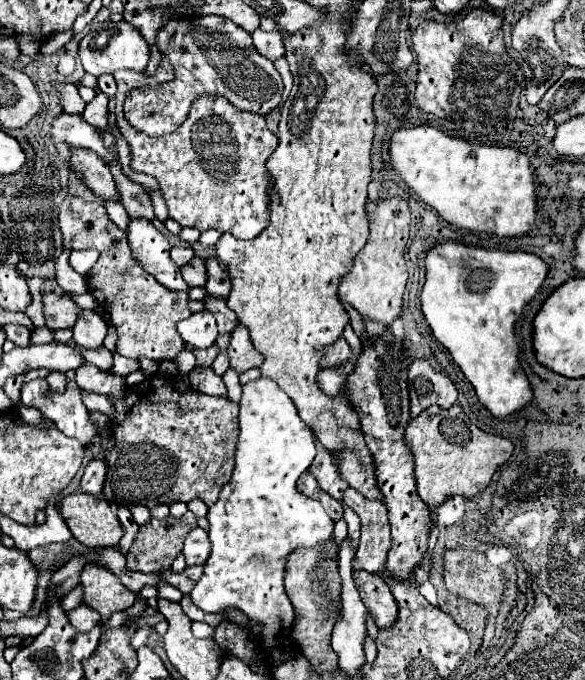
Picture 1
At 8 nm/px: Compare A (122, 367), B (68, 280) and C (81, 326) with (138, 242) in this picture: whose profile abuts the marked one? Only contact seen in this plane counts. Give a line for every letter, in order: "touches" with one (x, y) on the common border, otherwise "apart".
A: apart
B: apart
C: apart

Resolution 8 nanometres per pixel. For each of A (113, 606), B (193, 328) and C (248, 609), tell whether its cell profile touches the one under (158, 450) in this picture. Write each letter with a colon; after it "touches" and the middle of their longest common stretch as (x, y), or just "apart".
A: apart
B: apart
C: touches (233, 456)

